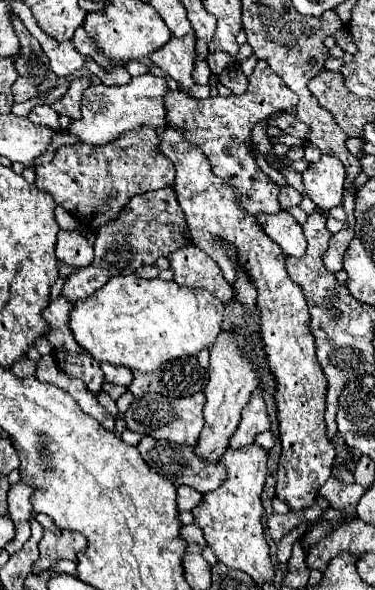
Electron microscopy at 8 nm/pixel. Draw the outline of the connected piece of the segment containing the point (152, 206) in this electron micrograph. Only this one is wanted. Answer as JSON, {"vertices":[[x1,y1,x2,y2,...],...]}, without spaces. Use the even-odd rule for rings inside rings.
{"vertices":[[172,187,134,195,116,219,98,229,94,245,94,263,90,267,74,271,62,287,62,295,70,301,86,299,94,291,98,291,110,277,130,275,142,265,154,265,158,257,166,257,182,247,188,247,190,243,192,237]]}

